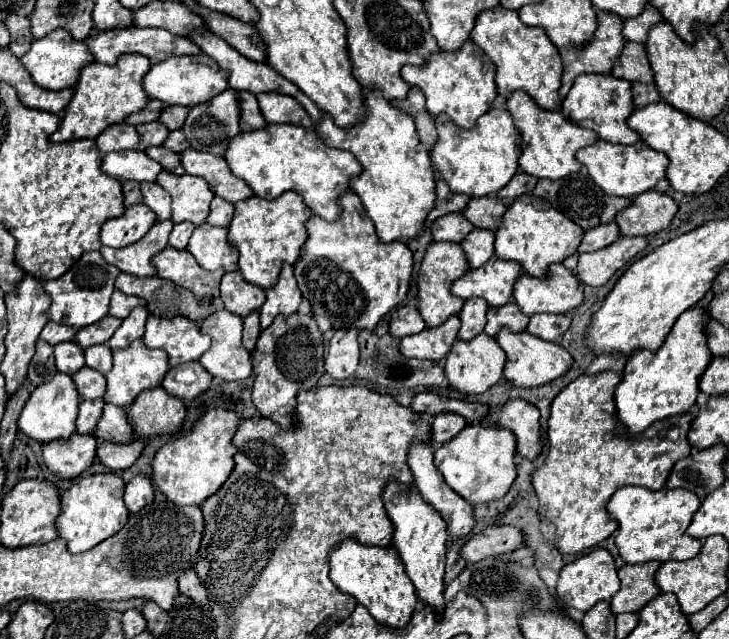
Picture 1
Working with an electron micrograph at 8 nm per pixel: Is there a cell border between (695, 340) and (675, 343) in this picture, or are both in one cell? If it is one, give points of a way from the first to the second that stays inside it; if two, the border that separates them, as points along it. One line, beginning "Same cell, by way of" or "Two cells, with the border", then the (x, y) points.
Same cell, by way of (685, 342)

